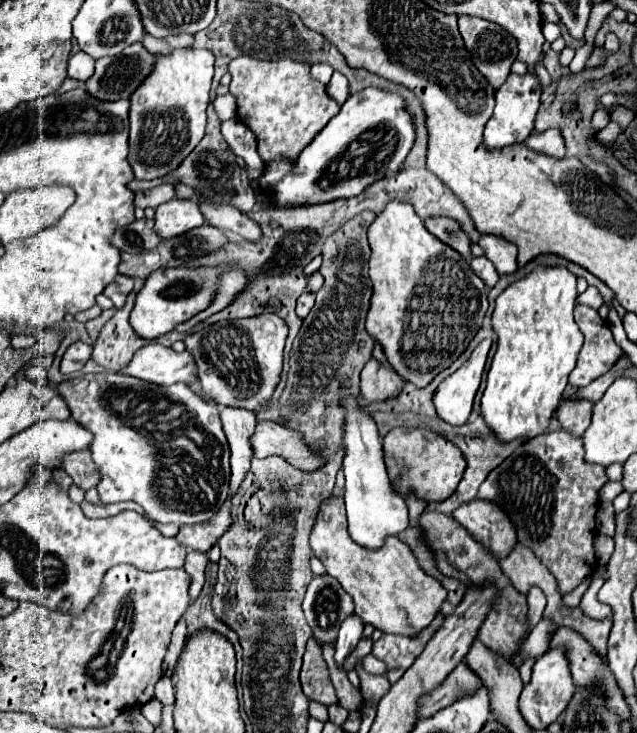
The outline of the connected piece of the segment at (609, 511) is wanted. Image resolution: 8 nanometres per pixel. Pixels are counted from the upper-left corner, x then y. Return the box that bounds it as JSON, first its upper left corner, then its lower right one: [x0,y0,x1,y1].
[596,503,614,537]

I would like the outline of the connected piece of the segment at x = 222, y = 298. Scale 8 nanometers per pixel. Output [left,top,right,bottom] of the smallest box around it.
[200,269,250,321]

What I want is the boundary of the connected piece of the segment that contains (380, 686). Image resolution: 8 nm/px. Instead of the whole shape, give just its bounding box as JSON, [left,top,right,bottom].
[354,661,390,703]

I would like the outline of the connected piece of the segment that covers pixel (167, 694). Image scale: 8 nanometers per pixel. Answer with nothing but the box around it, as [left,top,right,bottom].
[154,676,175,705]

